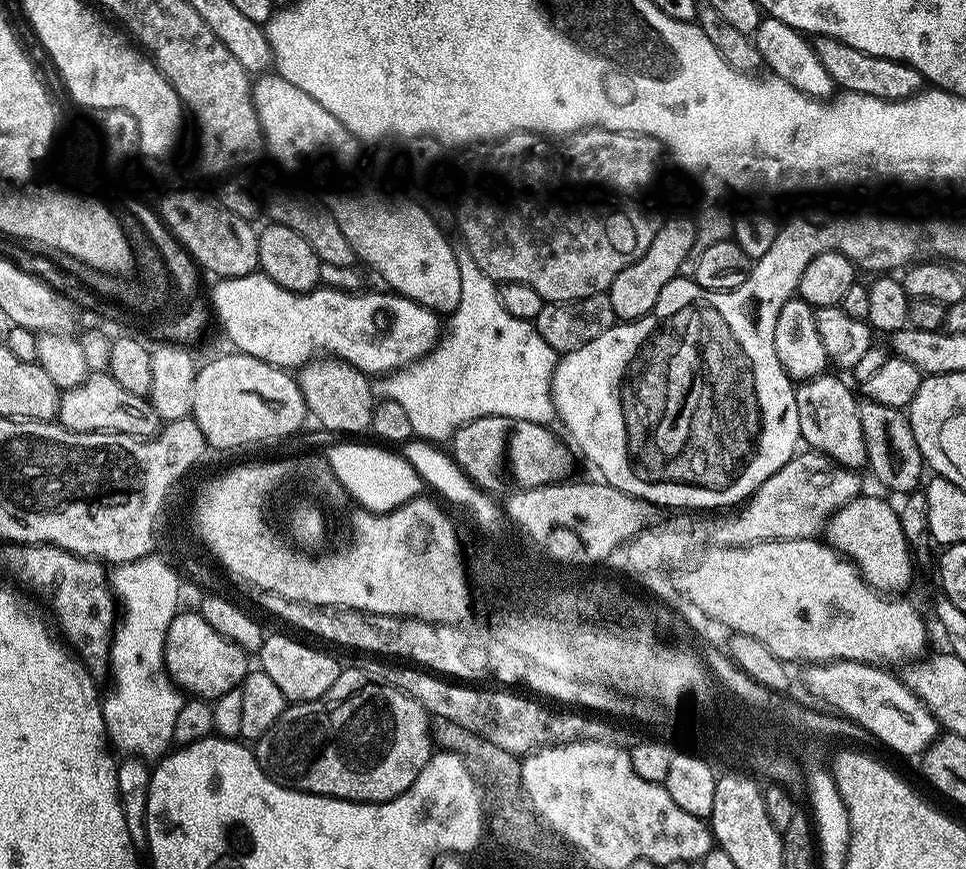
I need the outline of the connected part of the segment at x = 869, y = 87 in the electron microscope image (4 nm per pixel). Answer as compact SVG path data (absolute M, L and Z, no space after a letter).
M816 34L810 40L812 50L830 74L833 85L848 88L849 93L862 92L866 96L878 96L889 102L907 100L921 91L922 77L917 68L899 60L888 60L884 56L867 56L843 40L825 34Z

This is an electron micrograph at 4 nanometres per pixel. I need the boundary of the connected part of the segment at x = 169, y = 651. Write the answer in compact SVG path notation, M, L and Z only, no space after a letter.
M181 611L170 622L164 643L164 669L172 677L177 689L185 693L188 691L192 696L215 702L228 692L237 691L250 670L250 664L244 656L245 649L233 643L229 637L217 635L208 629L197 611Z

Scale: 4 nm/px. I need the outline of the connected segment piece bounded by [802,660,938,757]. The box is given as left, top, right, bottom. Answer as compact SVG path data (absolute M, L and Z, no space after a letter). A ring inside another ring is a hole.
M830 660L812 662L802 675L802 681L809 690L810 697L825 705L833 713L852 720L873 735L876 742L882 742L892 752L900 756L919 757L936 740L938 725L931 710L919 696L915 696L899 675L891 676L884 666L863 664L860 660ZM824 684L824 692L820 692Z

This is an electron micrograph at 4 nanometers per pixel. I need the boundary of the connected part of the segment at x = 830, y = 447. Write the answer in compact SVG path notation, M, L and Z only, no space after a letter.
M830 375L807 379L796 388L800 436L808 439L817 453L827 456L837 465L860 470L870 460L860 421L860 404L855 394L838 377Z

